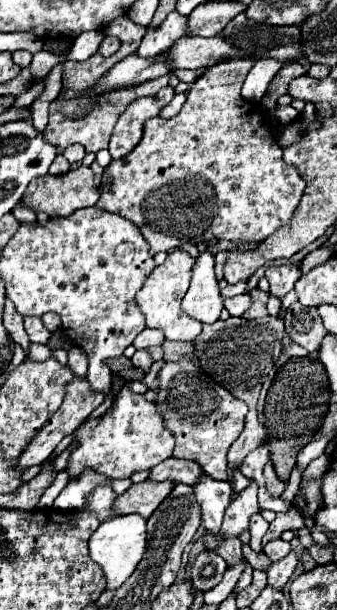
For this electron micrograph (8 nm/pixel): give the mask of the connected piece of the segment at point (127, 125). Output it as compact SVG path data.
M166 86L162 90L158 90L156 96L146 96L146 98L138 98L136 102L132 102L118 118L112 138L110 138L110 146L108 152L112 158L122 158L126 154L130 154L140 138L142 138L142 128L144 122L148 118L158 116L160 108L166 106L174 96L174 88Z

